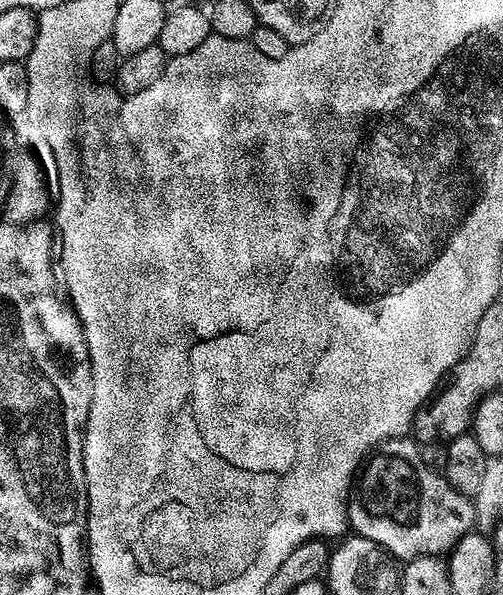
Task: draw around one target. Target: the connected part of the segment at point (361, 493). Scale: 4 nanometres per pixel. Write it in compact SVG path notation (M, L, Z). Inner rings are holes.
M414 438L384 439L366 456L347 497L347 521L350 530L381 545L396 560L406 561L426 555L446 556L461 541L472 534L476 526L475 505L468 496L462 495L447 483L447 476L426 467L419 460L420 444Z

